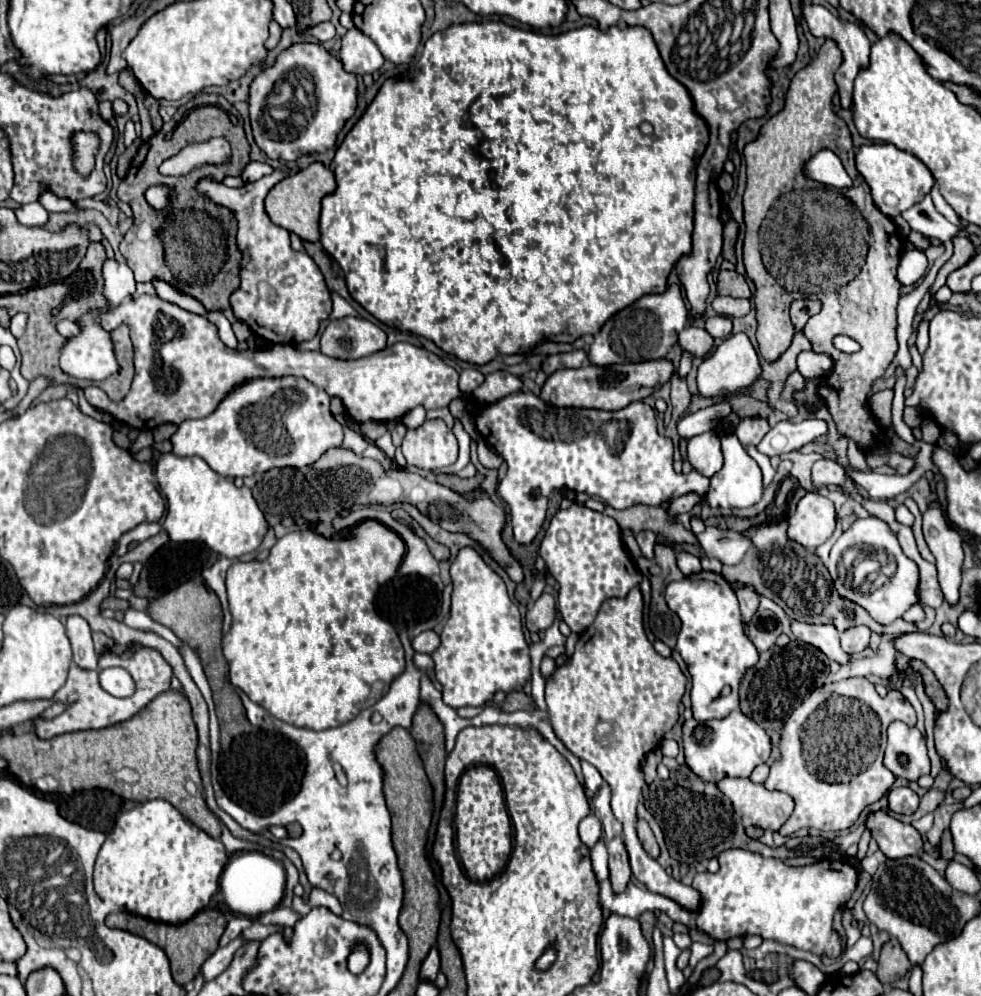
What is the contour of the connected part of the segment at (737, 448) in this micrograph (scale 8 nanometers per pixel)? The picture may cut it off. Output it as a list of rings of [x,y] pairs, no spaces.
[[[727,434],[721,438],[723,446],[723,456],[725,464],[723,468],[711,478],[709,490],[703,494],[703,504],[711,508],[749,508],[757,504],[763,496],[763,480],[761,480],[761,470],[757,462],[745,452],[741,442],[737,440],[735,434]]]

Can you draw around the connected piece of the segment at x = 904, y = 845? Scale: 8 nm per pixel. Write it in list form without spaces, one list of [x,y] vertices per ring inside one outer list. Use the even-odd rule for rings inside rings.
[[[881,810],[869,816],[867,828],[873,832],[881,852],[891,860],[919,856],[923,852],[921,834],[911,824],[903,824]]]

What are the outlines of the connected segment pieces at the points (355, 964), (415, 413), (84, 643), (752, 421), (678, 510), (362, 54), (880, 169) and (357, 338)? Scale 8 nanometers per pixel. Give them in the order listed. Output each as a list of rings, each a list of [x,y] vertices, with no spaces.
[[[357,946],[357,948],[353,950],[353,954],[349,956],[349,962],[347,962],[349,970],[351,970],[353,974],[361,974],[367,964],[369,964],[369,954],[367,954],[367,950],[365,950],[363,946]]]
[[[417,406],[417,408],[413,408],[411,412],[407,412],[407,414],[403,416],[403,424],[405,424],[407,428],[417,428],[417,426],[421,426],[421,424],[423,424],[423,408]]]
[[[77,616],[67,618],[67,636],[69,636],[71,648],[73,648],[73,662],[83,670],[95,670],[97,654],[93,650],[91,628],[89,628],[87,620],[77,618]]]
[[[745,418],[739,422],[739,436],[743,446],[759,444],[767,432],[769,432],[769,424],[763,418]]]
[[[685,494],[685,496],[679,496],[679,498],[675,498],[671,504],[669,504],[669,508],[667,508],[667,514],[669,514],[669,518],[673,520],[675,516],[679,516],[679,514],[683,514],[683,512],[689,512],[695,504],[699,504],[701,502],[701,496],[697,496],[697,494]]]
[[[351,28],[345,36],[343,36],[343,40],[341,40],[341,52],[339,52],[339,56],[341,56],[341,62],[343,62],[343,68],[347,70],[347,72],[351,72],[351,74],[359,74],[359,76],[365,76],[365,74],[373,74],[373,72],[377,72],[381,66],[383,66],[383,62],[385,62],[385,58],[383,58],[383,54],[379,52],[379,48],[377,48],[377,44],[371,40],[371,38],[367,38],[361,30],[357,30],[357,28]]]
[[[865,144],[859,148],[855,162],[857,162],[857,170],[871,188],[877,208],[889,218],[895,218],[903,210],[921,202],[923,196],[929,194],[931,186],[935,184],[933,174],[919,158],[895,148],[893,144]]]
[[[365,318],[331,320],[321,334],[321,352],[333,358],[351,360],[375,354],[387,346],[387,334]]]

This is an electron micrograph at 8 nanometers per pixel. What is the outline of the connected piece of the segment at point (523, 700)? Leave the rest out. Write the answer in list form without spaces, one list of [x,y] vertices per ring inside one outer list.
[[[517,690],[517,692],[511,692],[507,694],[505,702],[501,704],[505,712],[515,712],[515,710],[525,710],[525,708],[533,708],[533,698],[527,696],[523,690]]]

